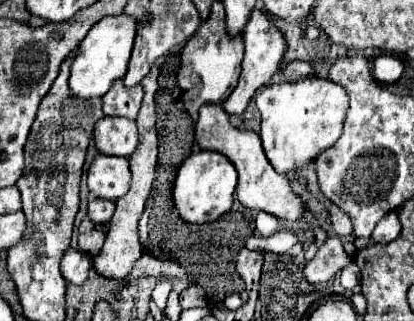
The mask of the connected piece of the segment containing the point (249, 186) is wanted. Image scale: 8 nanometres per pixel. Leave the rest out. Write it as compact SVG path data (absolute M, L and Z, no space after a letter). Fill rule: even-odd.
M207 103L199 109L199 119L195 123L195 141L201 149L211 149L211 151L217 151L217 153L223 153L225 157L229 157L229 161L235 165L235 169L239 173L237 197L245 207L271 213L277 219L283 219L289 223L307 223L307 229L313 231L313 223L309 223L303 217L307 213L305 201L291 189L287 175L277 173L271 167L269 159L265 157L259 135L255 131L237 131L229 123L229 115L221 109L221 105Z

